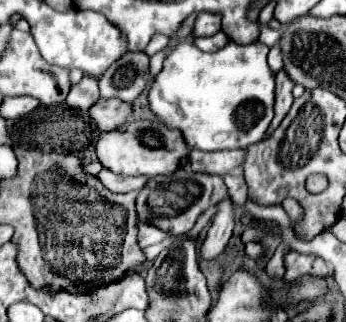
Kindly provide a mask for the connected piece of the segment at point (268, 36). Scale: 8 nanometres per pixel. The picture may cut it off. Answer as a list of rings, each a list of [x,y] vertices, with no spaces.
[[[263,26],[263,34],[259,36],[259,42],[267,44],[269,48],[271,48],[271,46],[277,46],[281,34],[283,34],[283,30],[271,30],[269,26]]]

